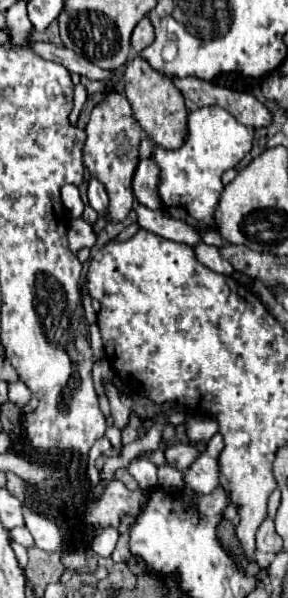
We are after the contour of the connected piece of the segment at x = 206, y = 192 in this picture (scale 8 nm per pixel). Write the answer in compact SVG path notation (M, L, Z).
M219 106L189 112L187 130L189 134L179 150L163 150L157 146L153 152L155 162L161 168L159 196L163 200L165 212L173 218L183 220L197 230L213 228L213 212L223 192L221 174L223 170L237 166L237 162L251 150L253 132L235 122L235 118Z

